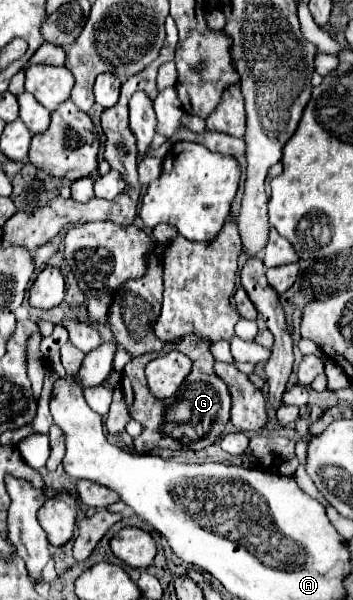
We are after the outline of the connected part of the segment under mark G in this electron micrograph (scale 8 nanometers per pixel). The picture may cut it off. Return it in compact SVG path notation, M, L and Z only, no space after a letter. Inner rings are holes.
M193 333L183 337L181 343L167 344L160 353L147 353L143 357L131 359L125 365L123 375L131 383L133 395L135 395L133 405L131 405L131 417L143 425L141 435L133 439L137 453L149 453L155 449L193 449L193 451L199 451L199 449L213 445L221 437L221 433L229 421L231 393L229 393L225 381L215 373L213 365L215 365L215 359L209 353L209 343L203 339L197 339ZM173 349L191 357L193 369L185 377L179 391L165 401L165 399L157 399L149 391L147 379L145 379L145 365ZM179 425L181 425L181 431L179 431Z

